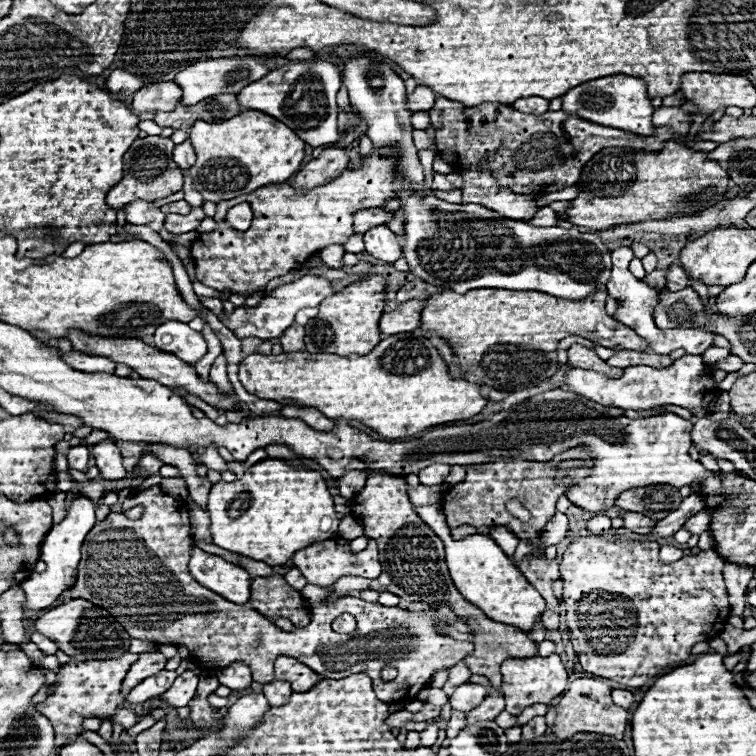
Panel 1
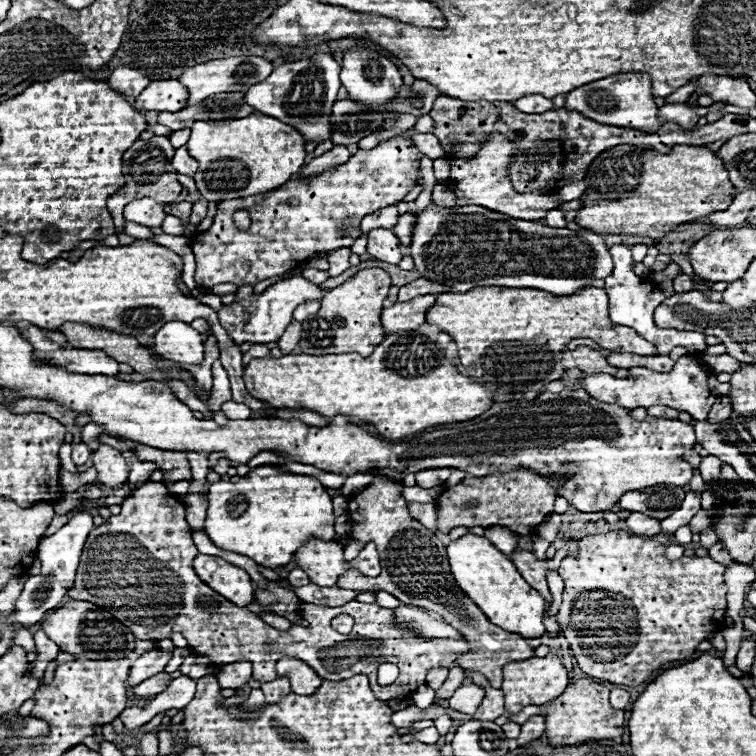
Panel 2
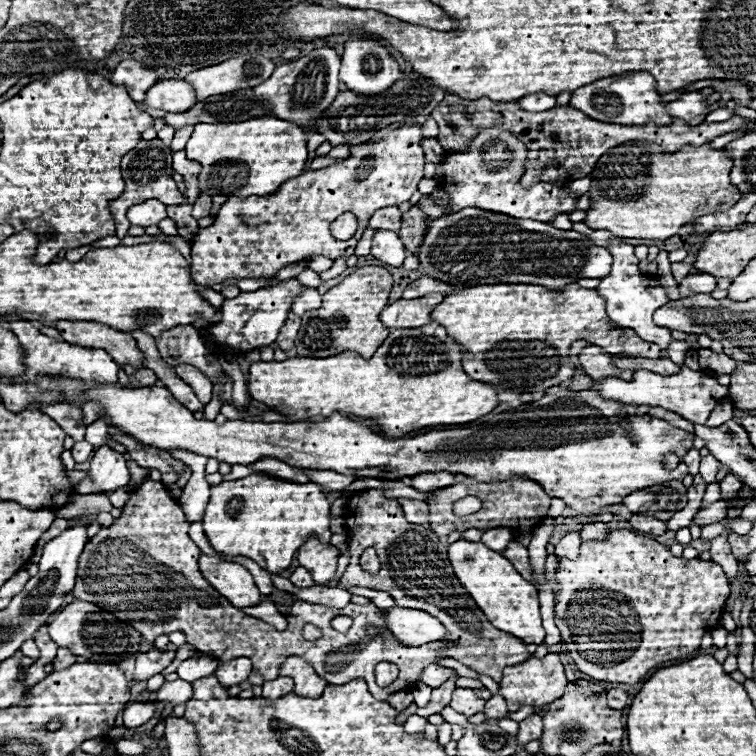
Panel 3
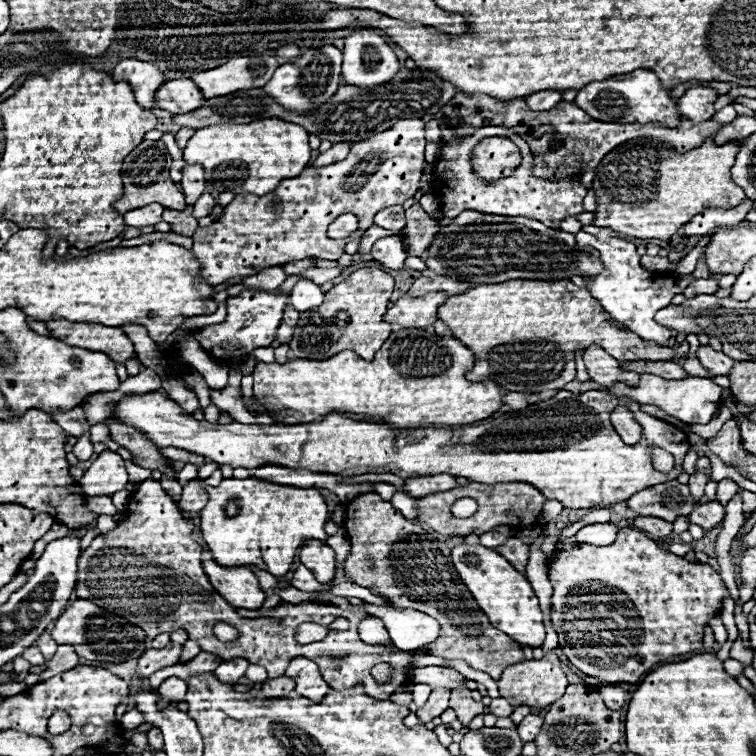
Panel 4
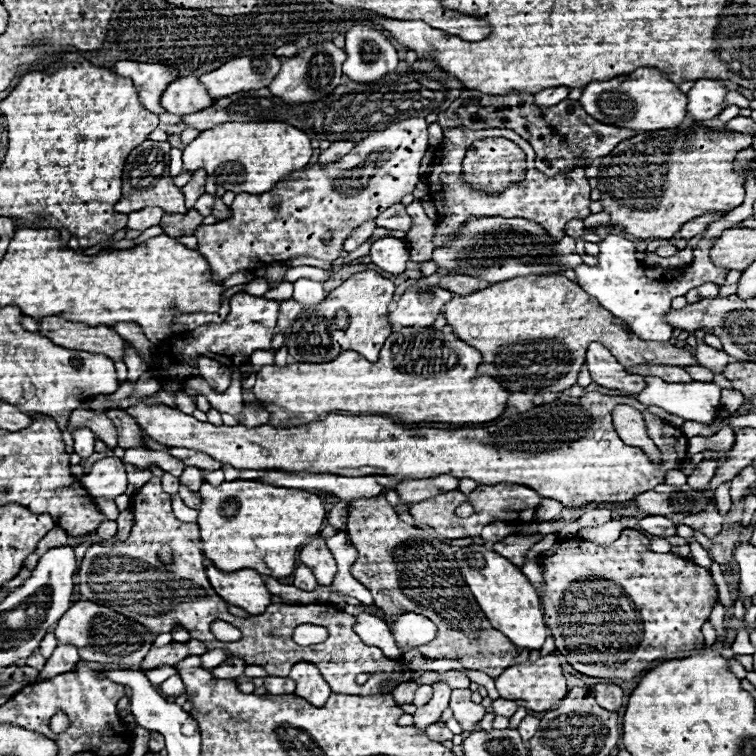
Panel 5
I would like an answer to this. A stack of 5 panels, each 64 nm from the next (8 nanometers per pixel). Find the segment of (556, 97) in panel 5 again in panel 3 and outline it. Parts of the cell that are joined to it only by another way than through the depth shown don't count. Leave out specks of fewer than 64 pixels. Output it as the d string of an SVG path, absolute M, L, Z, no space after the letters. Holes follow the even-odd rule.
M536 94L536 96L524 96L518 100L520 106L528 112L544 112L556 106L556 96L548 96L548 94Z

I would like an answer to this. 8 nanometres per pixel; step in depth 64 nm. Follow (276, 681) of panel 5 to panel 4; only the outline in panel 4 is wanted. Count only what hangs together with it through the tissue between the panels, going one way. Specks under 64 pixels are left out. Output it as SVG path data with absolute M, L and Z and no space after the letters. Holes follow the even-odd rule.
M280 676L280 678L268 678L264 684L262 684L262 694L266 698L280 698L280 696L286 696L294 690L294 680L288 678L288 676Z

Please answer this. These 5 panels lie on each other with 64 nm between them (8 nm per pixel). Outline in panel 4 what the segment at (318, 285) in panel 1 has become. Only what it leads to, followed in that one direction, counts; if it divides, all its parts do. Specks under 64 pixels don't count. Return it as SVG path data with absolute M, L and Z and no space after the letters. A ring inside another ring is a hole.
M240 292L240 296L230 296L226 300L228 316L222 324L212 324L194 330L194 340L208 352L208 354L222 354L222 360L240 362L246 354L256 348L268 348L276 338L276 328L282 320L284 306L288 304L288 296L284 294L268 294L268 292Z

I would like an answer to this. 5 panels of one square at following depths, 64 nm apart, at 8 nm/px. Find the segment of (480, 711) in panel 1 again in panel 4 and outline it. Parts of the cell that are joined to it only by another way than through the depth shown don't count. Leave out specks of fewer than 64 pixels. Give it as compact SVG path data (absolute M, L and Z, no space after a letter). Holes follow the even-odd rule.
M494 698L488 708L494 716L510 716L514 712L514 706L510 706L508 700L504 700L504 698Z

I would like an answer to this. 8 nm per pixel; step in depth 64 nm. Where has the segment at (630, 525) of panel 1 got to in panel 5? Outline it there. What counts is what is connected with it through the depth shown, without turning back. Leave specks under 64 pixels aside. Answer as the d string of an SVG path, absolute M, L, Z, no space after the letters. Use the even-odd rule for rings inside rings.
M646 516L640 520L640 528L646 534L658 536L658 538L668 538L668 536L676 536L676 524L664 516Z

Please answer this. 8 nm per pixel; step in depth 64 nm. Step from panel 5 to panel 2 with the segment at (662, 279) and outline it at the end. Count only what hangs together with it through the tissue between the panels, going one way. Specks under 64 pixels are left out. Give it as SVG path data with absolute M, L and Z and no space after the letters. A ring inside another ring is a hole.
M614 244L612 246L612 258L614 258L614 272L604 280L606 286L606 294L610 298L610 320L614 324L620 324L620 326L628 326L628 328L634 328L644 340L656 344L658 348L658 354L668 354L674 346L684 346L688 348L688 354L696 354L696 352L704 352L706 350L706 344L704 344L704 334L694 331L680 331L670 328L658 328L658 326L652 326L652 312L656 310L656 306L662 304L664 300L664 294L662 290L650 282L648 278L638 278L634 274L634 260L632 254L630 254L630 246L624 246L624 244Z

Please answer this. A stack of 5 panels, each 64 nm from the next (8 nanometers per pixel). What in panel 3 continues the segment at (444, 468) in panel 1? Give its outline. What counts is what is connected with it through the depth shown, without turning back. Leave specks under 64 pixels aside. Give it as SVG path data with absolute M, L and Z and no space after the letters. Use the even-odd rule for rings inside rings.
M428 472L428 474L418 474L412 478L412 488L418 492L434 492L440 488L448 488L456 484L454 476L450 472Z

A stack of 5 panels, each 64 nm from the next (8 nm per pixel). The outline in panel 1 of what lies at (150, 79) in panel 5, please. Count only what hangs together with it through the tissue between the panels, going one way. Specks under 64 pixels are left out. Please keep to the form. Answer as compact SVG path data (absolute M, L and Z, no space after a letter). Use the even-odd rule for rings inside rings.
M116 68L116 70L112 70L112 74L108 76L106 86L108 86L108 90L114 92L114 94L132 96L132 94L136 94L136 92L144 86L144 82L142 82L136 74L132 74L132 72L124 70L124 68Z

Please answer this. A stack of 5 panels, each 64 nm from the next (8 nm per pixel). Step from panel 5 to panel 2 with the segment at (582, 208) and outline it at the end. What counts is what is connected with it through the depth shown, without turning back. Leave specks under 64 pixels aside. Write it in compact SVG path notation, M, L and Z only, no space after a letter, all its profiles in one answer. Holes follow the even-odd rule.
M494 132L492 136L486 136L486 142L480 146L476 156L468 160L450 160L450 178L448 186L456 194L456 204L458 206L484 206L494 212L508 214L518 220L542 220L546 218L548 210L556 210L564 200L556 198L556 192L516 192L510 182L508 166L514 160L514 156L520 154L520 148L512 144L506 136L500 136Z

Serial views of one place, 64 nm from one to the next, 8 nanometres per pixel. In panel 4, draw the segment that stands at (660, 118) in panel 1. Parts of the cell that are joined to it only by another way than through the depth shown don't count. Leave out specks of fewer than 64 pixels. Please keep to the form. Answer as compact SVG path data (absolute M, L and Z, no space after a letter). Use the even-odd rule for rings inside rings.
M696 82L678 102L680 114L694 124L710 120L714 116L714 102L718 100L718 90L706 86L704 82Z

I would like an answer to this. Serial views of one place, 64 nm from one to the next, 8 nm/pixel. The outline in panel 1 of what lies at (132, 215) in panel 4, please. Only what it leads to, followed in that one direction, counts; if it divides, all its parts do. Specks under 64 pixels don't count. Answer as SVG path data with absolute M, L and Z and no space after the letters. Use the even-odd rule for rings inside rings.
M134 200L126 204L126 220L128 224L138 224L138 226L150 226L152 230L162 230L164 228L164 212L154 206L154 202L148 200Z

